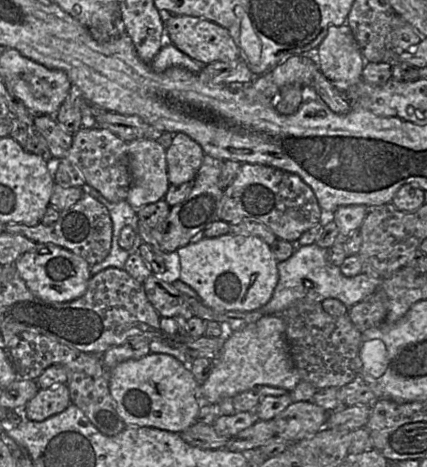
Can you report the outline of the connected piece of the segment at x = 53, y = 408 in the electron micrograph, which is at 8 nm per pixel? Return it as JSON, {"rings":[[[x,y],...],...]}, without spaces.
{"rings":[[[53,385],[39,389],[25,404],[25,416],[30,421],[41,422],[64,411],[71,403],[68,387]]]}

